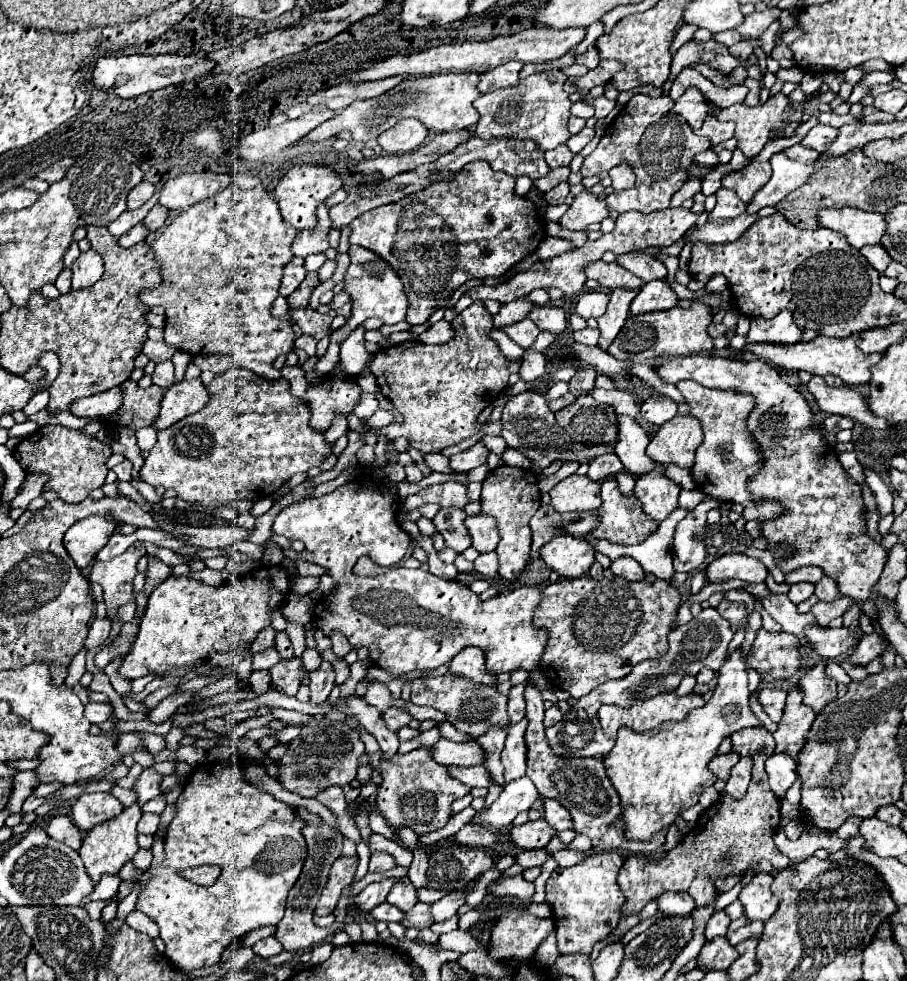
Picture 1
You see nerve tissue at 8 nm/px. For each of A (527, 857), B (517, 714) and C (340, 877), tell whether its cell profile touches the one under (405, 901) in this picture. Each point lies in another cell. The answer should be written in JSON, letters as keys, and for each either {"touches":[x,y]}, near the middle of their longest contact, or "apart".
{"A":"apart","B":"apart","C":"apart"}

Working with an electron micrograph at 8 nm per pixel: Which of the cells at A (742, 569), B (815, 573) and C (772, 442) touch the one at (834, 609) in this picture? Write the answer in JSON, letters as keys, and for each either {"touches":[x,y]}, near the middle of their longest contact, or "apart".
{"A":"apart","B":"apart","C":{"touches":[848,595]}}

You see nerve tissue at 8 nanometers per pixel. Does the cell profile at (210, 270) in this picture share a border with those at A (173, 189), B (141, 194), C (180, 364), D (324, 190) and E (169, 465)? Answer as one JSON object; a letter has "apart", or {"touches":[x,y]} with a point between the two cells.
{"A":{"touches":[209,196]},"B":"apart","C":{"touches":[185,352]},"D":{"touches":[280,214]},"E":{"touches":[258,374]}}

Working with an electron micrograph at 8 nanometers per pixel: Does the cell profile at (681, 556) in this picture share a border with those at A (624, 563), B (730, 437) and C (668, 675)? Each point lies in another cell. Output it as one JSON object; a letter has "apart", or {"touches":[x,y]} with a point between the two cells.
{"A":"apart","B":{"touches":[715,499]},"C":"apart"}

